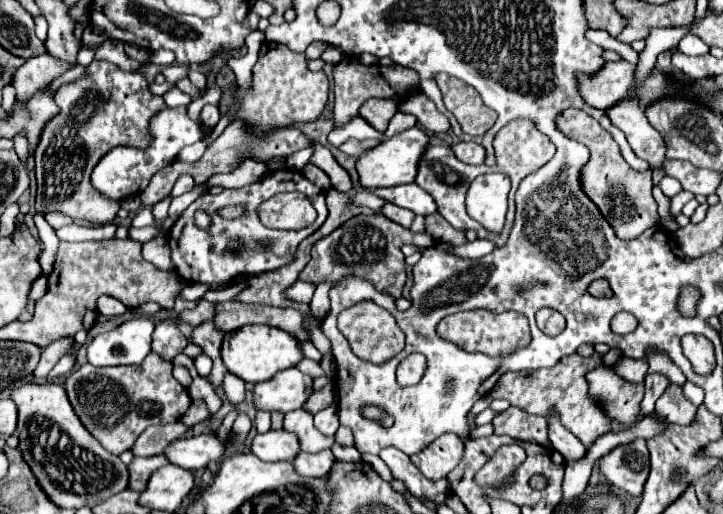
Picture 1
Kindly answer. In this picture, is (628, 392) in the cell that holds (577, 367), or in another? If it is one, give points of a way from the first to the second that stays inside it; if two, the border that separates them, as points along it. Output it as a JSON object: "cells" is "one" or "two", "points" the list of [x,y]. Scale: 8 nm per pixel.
{"cells":"two","points":[[603,365],[590,370],[585,375],[585,379],[588,383],[587,391],[589,397],[598,401],[601,409],[604,410],[604,414],[612,421]]}

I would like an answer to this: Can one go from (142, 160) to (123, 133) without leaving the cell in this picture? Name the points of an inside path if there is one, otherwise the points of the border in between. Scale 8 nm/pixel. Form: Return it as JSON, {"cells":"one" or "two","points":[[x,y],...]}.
{"cells":"two","points":[[97,165],[107,151],[118,146],[127,146],[146,151],[154,141],[154,137],[150,134],[150,122],[158,114]]}

